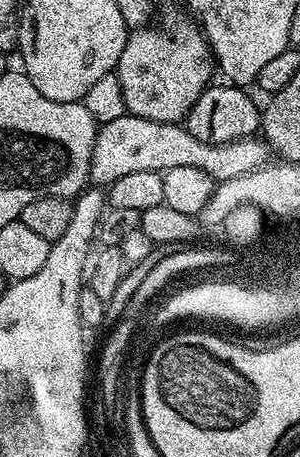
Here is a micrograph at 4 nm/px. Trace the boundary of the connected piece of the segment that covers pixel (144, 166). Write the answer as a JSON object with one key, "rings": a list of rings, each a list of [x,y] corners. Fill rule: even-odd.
{"rings":[[[125,112],[118,120],[105,122],[97,129],[94,148],[86,162],[88,178],[92,181],[89,183],[100,188],[111,186],[118,176],[126,176],[129,172],[163,172],[179,166],[202,168],[202,172],[219,183],[269,165],[270,151],[268,143],[260,136],[213,144],[190,136],[183,125],[175,122],[155,122]]]}

